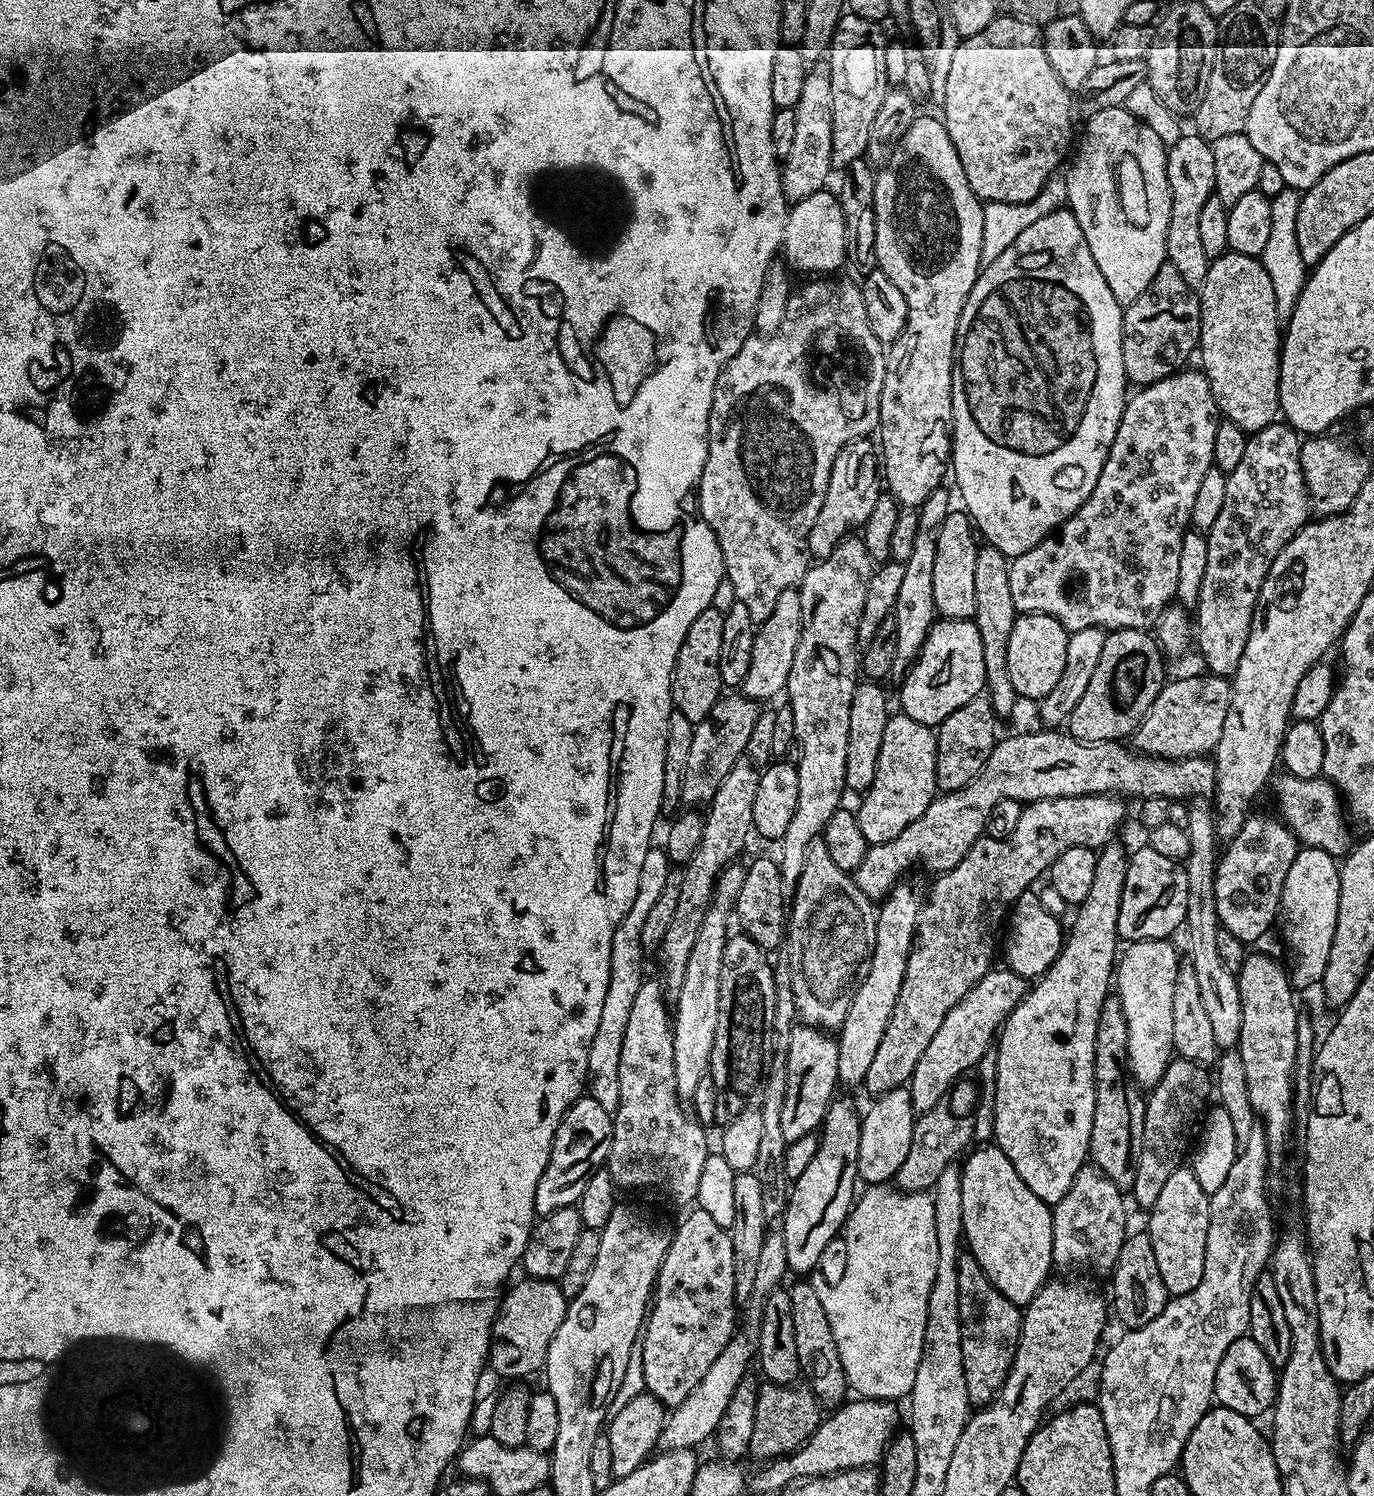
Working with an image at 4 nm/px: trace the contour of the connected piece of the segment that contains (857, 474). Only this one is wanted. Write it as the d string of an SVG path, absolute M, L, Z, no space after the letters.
M871 439L853 440L834 458L834 466L830 470L830 482L826 486L826 498L822 502L822 510L818 510L818 519L810 530L808 539L808 555L813 561L825 560L847 536L863 529L866 518L874 510L874 502L882 494L882 460L878 448Z

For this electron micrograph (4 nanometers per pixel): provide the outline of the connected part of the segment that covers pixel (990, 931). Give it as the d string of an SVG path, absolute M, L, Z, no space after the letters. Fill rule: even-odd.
M1105 794L1103 796L1063 796L1062 798L1050 798L1049 800L1036 800L1033 804L1024 807L1022 818L1018 818L1018 827L1015 828L1014 834L1010 834L1010 838L999 840L998 838L990 838L986 835L981 836L979 840L974 842L974 846L970 846L966 858L962 858L962 862L958 862L958 866L954 866L948 872L939 873L933 879L936 881L933 882L928 896L926 892L926 899L920 905L920 913L916 919L916 933L912 939L912 949L906 962L906 974L902 978L902 990L898 990L898 1002L894 1002L894 1014L890 1014L890 1022L886 1022L886 1034L882 1034L882 1043L878 1045L878 1051L874 1053L872 1065L870 1065L870 1070L867 1072L862 1085L863 1091L866 1090L869 1092L869 1097L875 1098L895 1088L903 1088L911 1081L914 1066L918 1066L918 1058L922 1058L922 1054L926 1050L926 1045L933 1040L938 1026L942 1026L942 1018L946 1018L946 1014L950 1014L950 1010L954 1010L954 1006L958 1006L958 1002L962 1002L962 998L966 998L966 994L970 994L972 987L993 967L994 961L992 959L995 956L997 959L998 956L998 933L1005 923L1012 904L1022 893L1029 891L1033 887L1032 883L1043 872L1045 875L1051 869L1053 862L1058 858L1058 854L1062 854L1062 850L1070 850L1070 846L1086 846L1087 848L1099 850L1105 844L1109 843L1115 837L1112 835L1115 834L1116 827L1124 820L1123 803L1125 804L1123 799L1117 798L1112 794Z

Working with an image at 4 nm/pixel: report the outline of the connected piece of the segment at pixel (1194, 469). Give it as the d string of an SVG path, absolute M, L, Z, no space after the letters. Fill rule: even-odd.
M1177 370L1171 376L1162 378L1158 382L1143 385L1139 390L1133 391L1136 392L1133 396L1131 393L1127 397L1120 425L1114 434L1114 442L1110 446L1108 457L1102 466L1102 474L1098 474L1098 482L1090 494L1090 498L1086 498L1083 506L1070 519L1064 521L1055 534L1045 536L1039 544L1026 550L1026 554L1015 557L1009 563L1010 594L1014 597L1017 613L1041 612L1047 616L1053 616L1064 625L1069 633L1087 628L1148 630L1163 616L1164 609L1173 603L1178 586L1178 554L1182 554L1182 538L1190 528L1190 510L1194 510L1194 498L1198 495L1198 486L1202 483L1206 470L1210 470L1214 466L1212 462L1214 434L1218 434L1218 426L1222 419L1207 376L1200 370L1188 371Z

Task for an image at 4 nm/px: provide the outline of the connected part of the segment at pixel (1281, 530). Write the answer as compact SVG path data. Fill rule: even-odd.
M1277 422L1248 436L1242 462L1227 473L1222 514L1206 534L1208 557L1200 598L1194 605L1194 640L1200 643L1200 656L1208 667L1205 669L1213 676L1236 675L1242 650L1246 650L1258 590L1274 558L1310 520L1308 491L1300 465L1302 440L1292 428L1295 427Z

